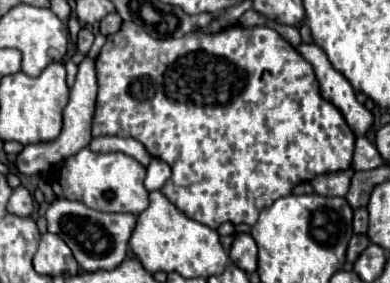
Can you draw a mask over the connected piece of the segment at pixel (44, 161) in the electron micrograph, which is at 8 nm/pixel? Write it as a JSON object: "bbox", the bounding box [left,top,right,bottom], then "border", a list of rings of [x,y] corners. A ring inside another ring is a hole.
{"bbox":[16,57,98,175],"border":[[[86,57],[80,63],[78,75],[76,75],[76,83],[70,89],[70,101],[68,101],[68,105],[64,109],[64,127],[62,127],[62,133],[54,141],[38,143],[38,145],[26,145],[24,151],[16,159],[16,167],[18,167],[20,173],[34,175],[34,173],[48,171],[58,161],[62,161],[62,159],[78,153],[84,147],[88,147],[88,143],[92,141],[92,117],[94,117],[94,109],[96,109],[96,93],[98,93],[98,83],[96,83],[94,61],[90,57]]]}

